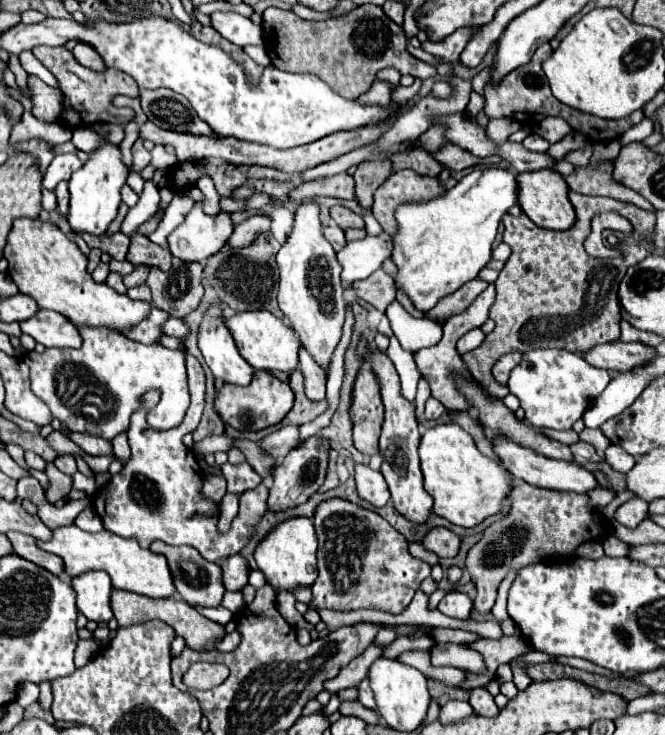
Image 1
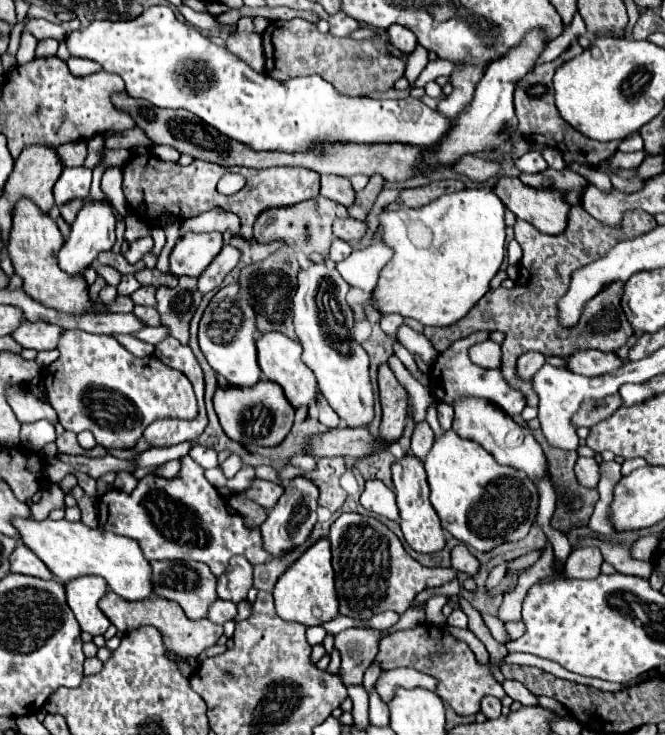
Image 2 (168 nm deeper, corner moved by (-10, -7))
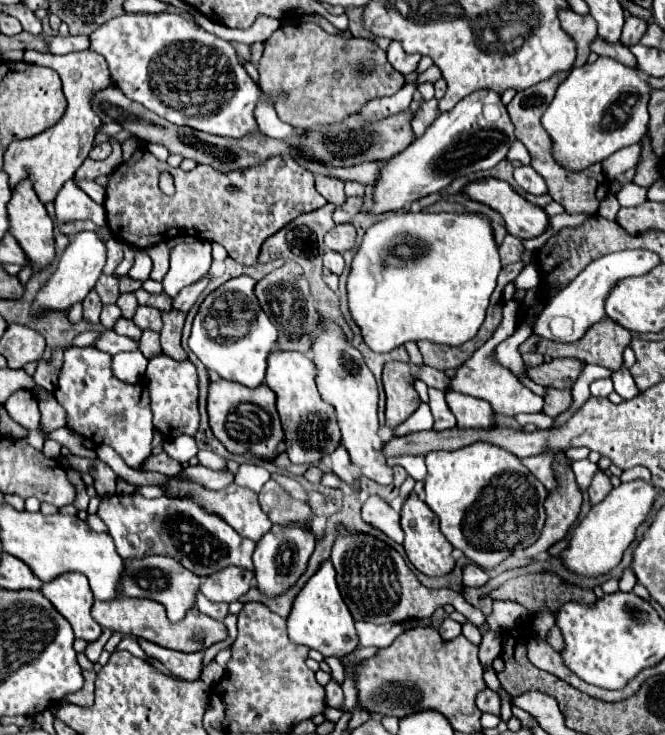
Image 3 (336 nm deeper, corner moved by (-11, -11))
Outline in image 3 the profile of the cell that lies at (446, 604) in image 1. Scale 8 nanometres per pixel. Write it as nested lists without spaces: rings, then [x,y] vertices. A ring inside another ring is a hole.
[[[445,618],[441,622],[441,626],[439,626],[437,632],[441,634],[443,642],[449,642],[449,640],[453,640],[453,638],[457,638],[461,634],[461,624],[455,622],[455,620],[451,620],[451,618]]]

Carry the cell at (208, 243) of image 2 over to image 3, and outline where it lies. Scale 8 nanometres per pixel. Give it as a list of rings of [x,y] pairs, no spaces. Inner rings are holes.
[[[197,240],[193,244],[179,242],[171,248],[171,266],[163,278],[163,288],[167,296],[177,296],[181,288],[195,284],[207,276],[211,266],[211,244]]]

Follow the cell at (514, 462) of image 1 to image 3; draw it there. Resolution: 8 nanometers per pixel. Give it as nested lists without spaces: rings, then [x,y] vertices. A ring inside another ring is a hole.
[[[455,390],[445,392],[445,400],[449,410],[457,418],[459,428],[489,428],[493,422],[493,410],[485,400],[471,398],[469,394],[461,394]]]

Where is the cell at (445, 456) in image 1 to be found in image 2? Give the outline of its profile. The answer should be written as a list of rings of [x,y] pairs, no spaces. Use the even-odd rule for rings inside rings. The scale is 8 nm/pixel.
[[[448,430],[442,438],[436,438],[424,458],[424,468],[430,484],[430,502],[442,520],[442,528],[460,542],[486,552],[528,534],[538,510],[536,486],[522,472],[498,464],[478,442],[470,442]]]

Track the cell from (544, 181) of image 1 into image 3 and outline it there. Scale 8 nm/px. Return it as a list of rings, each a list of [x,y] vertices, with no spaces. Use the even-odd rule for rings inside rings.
[[[495,178],[475,180],[467,184],[461,192],[467,198],[497,210],[505,222],[507,234],[511,236],[525,240],[525,238],[535,238],[547,230],[549,216],[545,214],[545,210],[519,196],[503,180]]]

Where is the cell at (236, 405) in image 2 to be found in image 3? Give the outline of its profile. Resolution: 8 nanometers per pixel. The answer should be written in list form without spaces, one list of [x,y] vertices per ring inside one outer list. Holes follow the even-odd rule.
[[[231,380],[211,382],[207,396],[207,414],[213,436],[231,454],[253,454],[265,458],[277,450],[279,442],[283,442],[283,430],[275,408],[275,394],[265,384],[257,388],[247,388]]]

